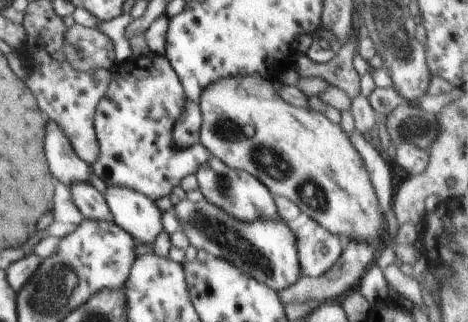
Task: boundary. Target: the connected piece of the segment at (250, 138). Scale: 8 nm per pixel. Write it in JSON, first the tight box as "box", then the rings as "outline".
{"box":[200,76,388,254],"outline":[[[229,76],[228,78],[220,78],[216,82],[212,82],[210,86],[204,88],[202,96],[200,96],[200,110],[202,110],[202,126],[200,127],[200,143],[202,143],[210,152],[212,157],[219,158],[234,169],[242,170],[248,174],[258,178],[262,184],[266,184],[266,188],[270,190],[270,194],[276,196],[284,196],[288,200],[292,200],[301,212],[310,216],[318,224],[321,224],[328,232],[332,234],[346,235],[352,242],[370,242],[377,248],[377,254],[383,246],[382,235],[388,233],[388,224],[385,226],[386,216],[382,212],[375,189],[370,180],[369,173],[366,170],[364,160],[360,156],[357,149],[350,141],[350,135],[346,134],[340,128],[340,124],[330,122],[330,118],[326,118],[324,114],[320,114],[318,110],[310,108],[300,108],[290,104],[284,100],[272,87],[273,82],[264,80],[260,76]]]}

